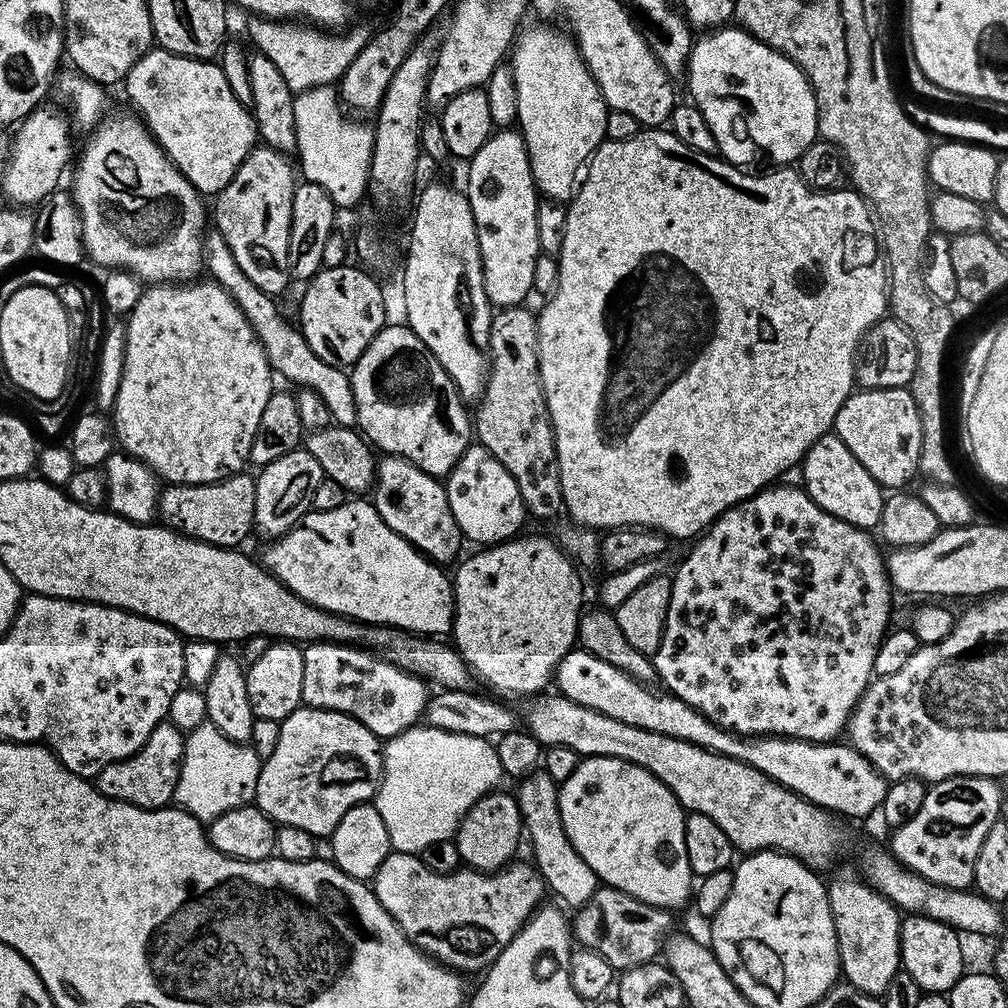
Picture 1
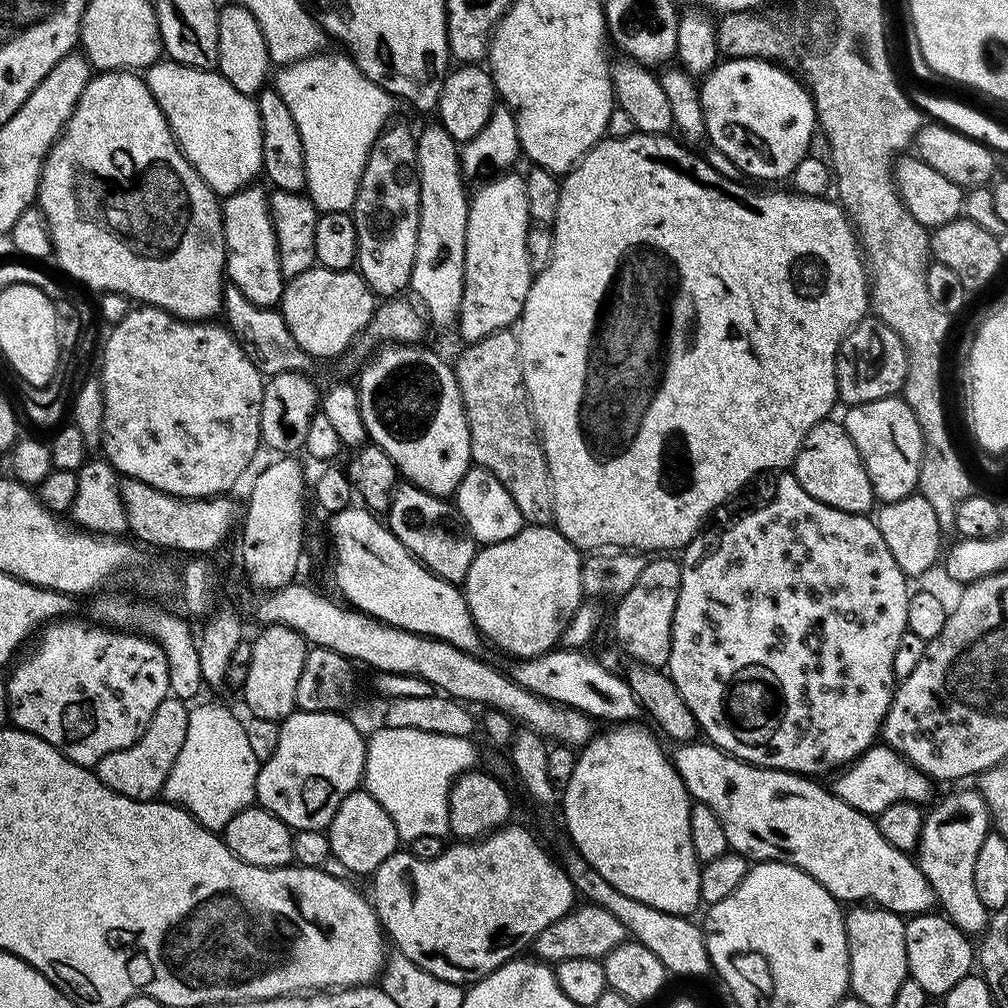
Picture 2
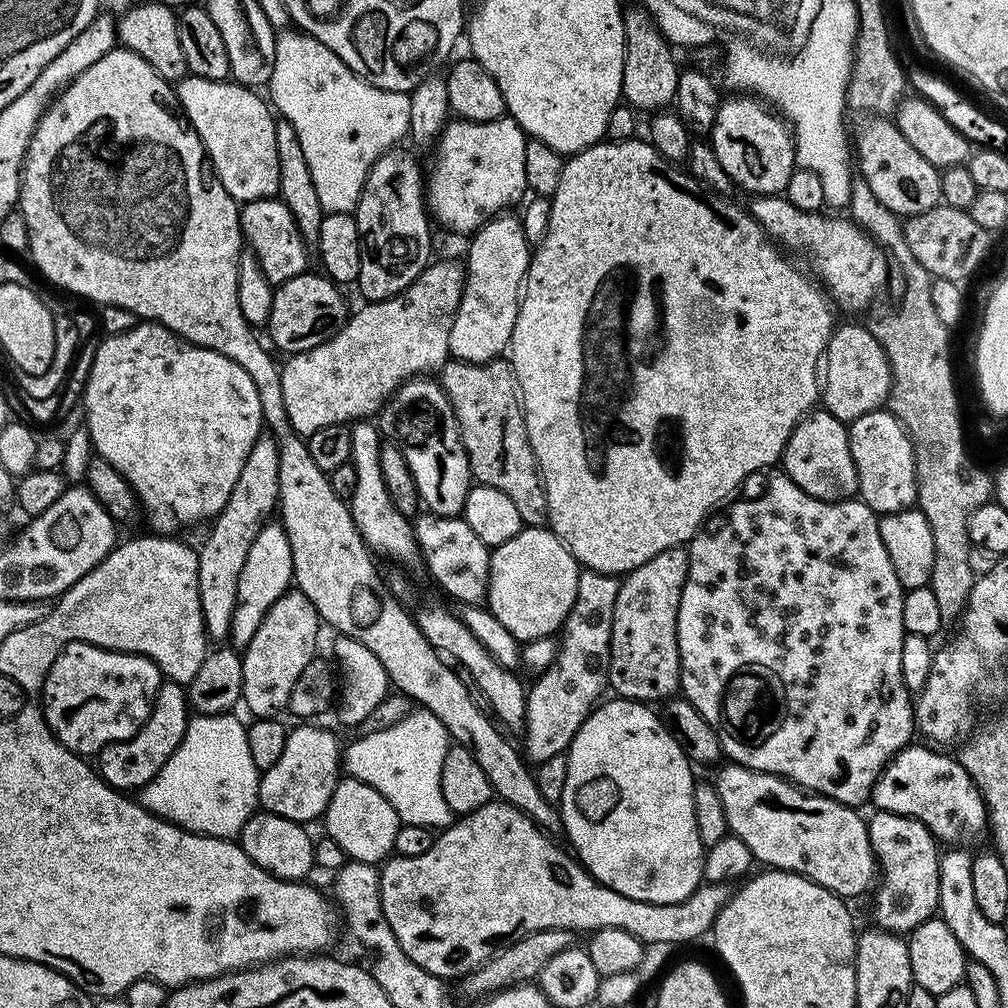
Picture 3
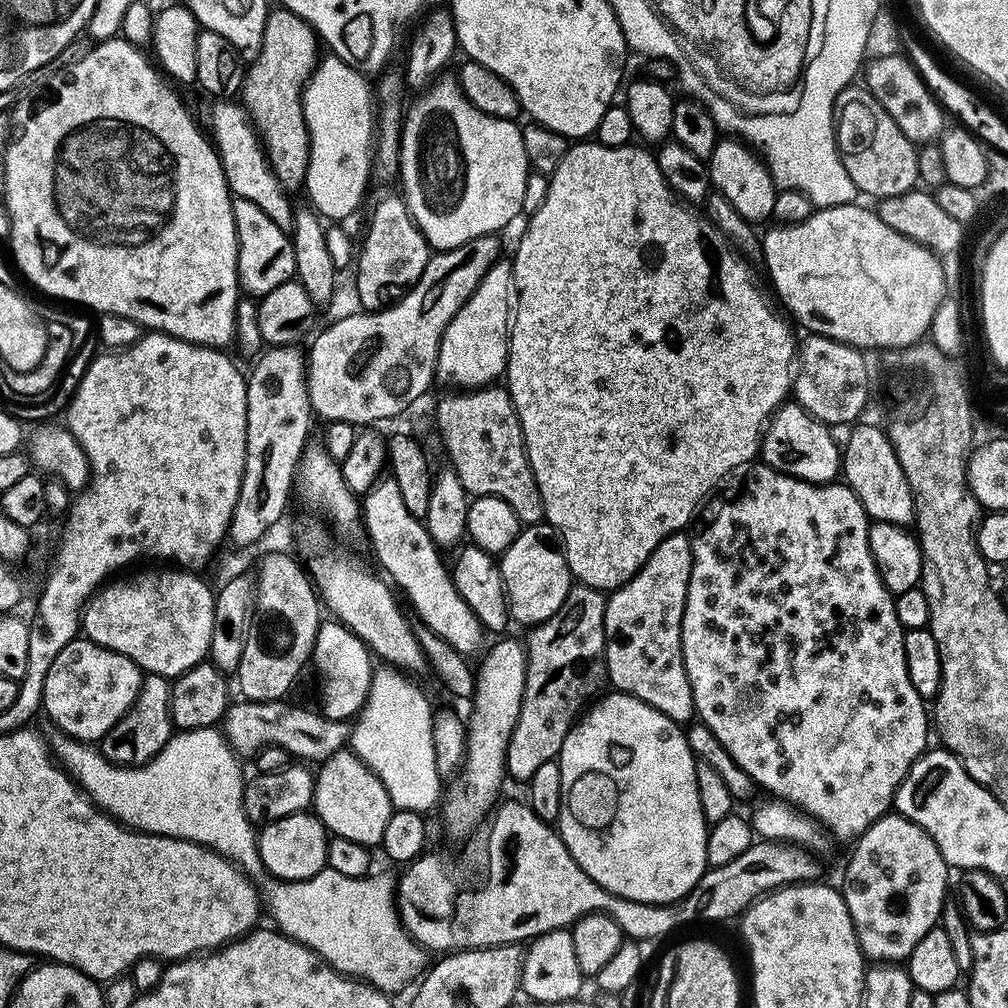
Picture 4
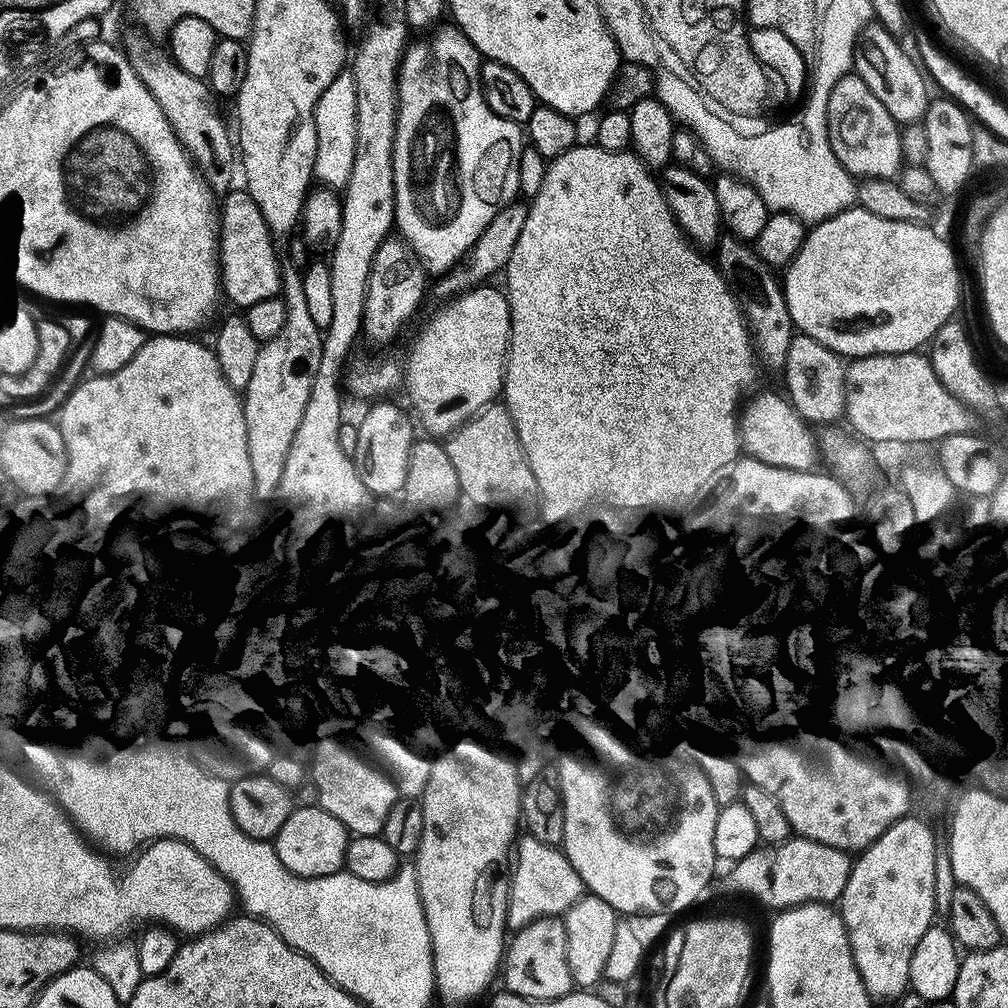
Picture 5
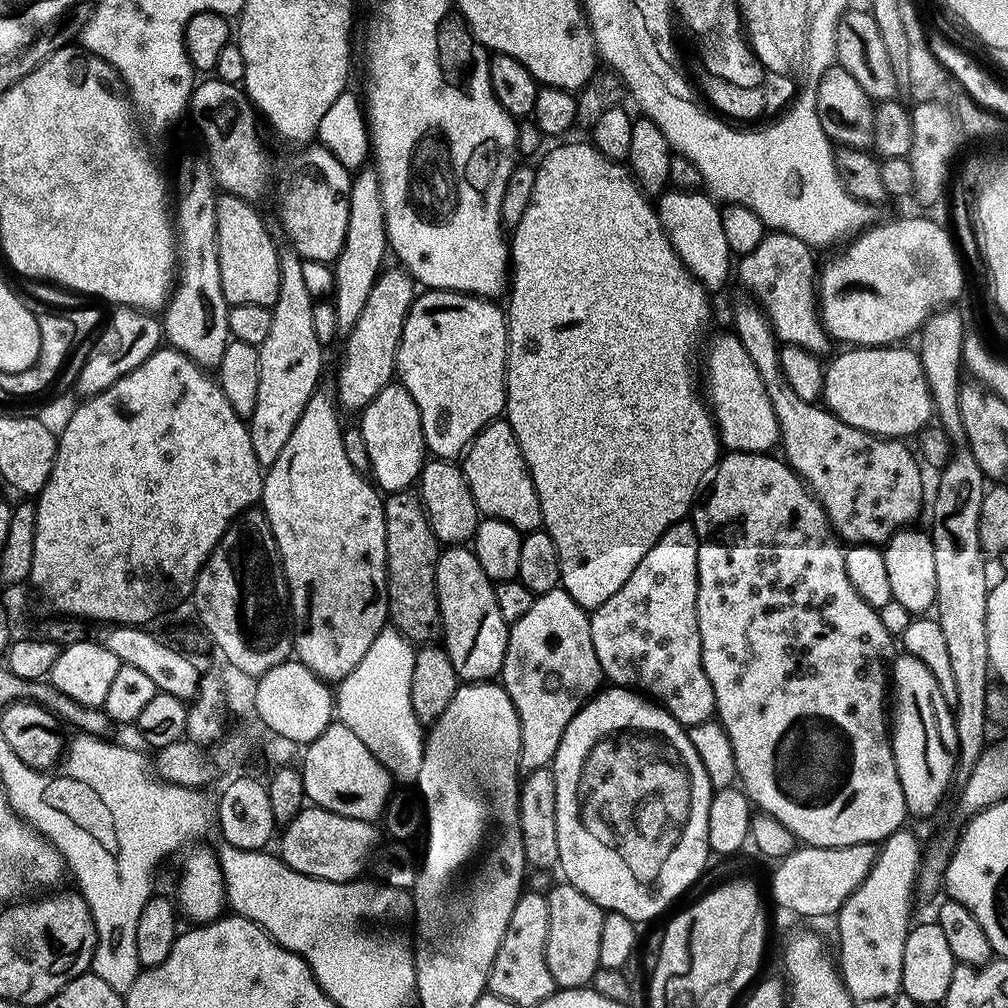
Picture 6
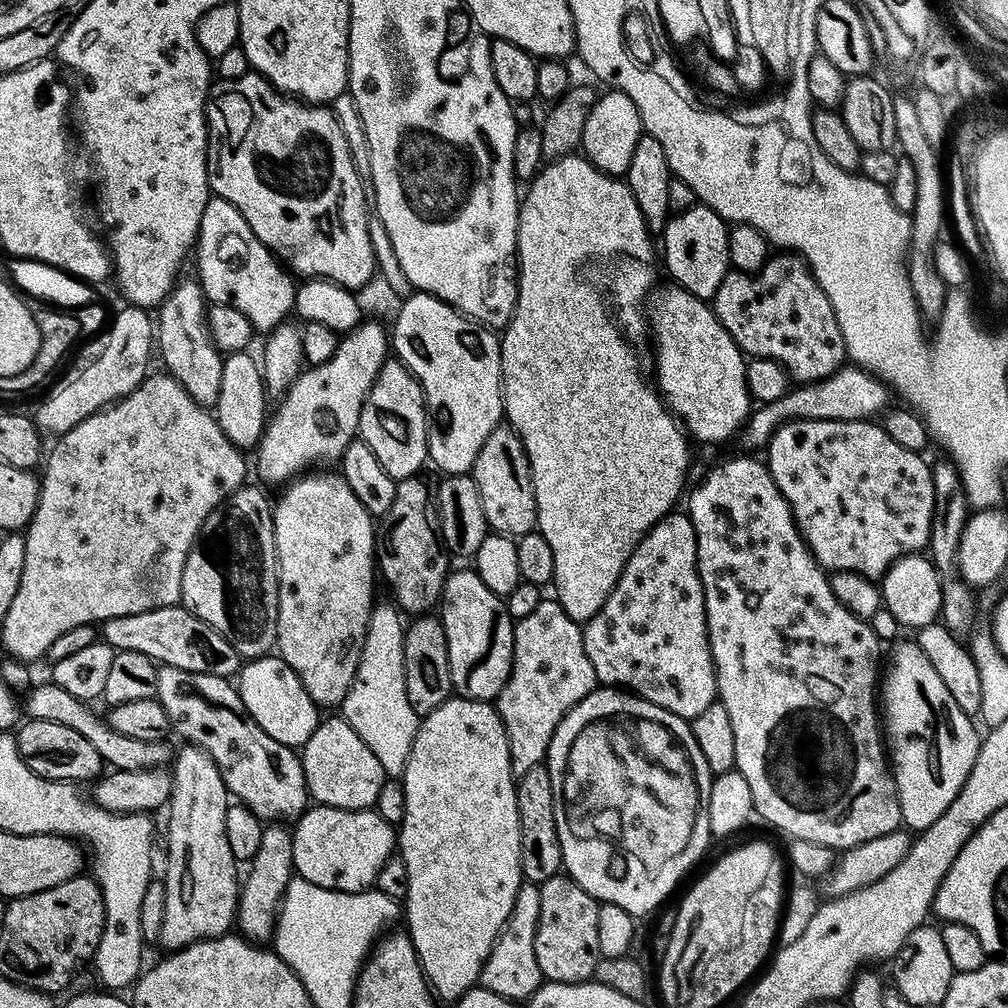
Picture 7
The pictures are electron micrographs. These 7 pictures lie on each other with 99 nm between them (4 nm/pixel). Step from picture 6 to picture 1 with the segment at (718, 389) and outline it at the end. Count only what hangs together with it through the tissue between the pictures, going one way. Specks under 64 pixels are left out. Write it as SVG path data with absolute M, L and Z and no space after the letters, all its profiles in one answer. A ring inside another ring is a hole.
M835 434L818 438L814 446L805 454L802 461L804 481L802 487L808 497L822 510L834 514L834 518L842 518L842 522L850 522L854 526L865 530L872 530L879 525L882 518L882 506L886 496L879 482L850 454L846 442Z

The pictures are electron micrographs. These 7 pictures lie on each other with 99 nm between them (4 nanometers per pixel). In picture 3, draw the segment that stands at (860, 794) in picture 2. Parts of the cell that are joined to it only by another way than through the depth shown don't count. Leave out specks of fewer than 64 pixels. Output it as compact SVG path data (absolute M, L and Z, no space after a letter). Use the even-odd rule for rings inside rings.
M913 742L903 748L898 755L882 770L878 782L872 788L871 803L881 812L893 812L896 815L909 816L923 822L937 841L945 840L948 846L964 846L967 840L972 840L980 831L985 831L988 823L988 810L980 797L976 784L966 774L959 759L943 756L943 751L933 750L923 743Z

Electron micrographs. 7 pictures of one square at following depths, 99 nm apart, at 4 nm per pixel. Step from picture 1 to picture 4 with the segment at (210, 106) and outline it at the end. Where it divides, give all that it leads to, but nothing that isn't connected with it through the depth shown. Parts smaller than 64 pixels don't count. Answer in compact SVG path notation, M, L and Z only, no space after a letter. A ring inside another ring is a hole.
M220 100L213 104L216 105L213 106L210 112L210 126L212 128L210 134L215 148L220 155L221 164L223 164L223 170L230 191L235 197L258 205L280 230L291 233L293 218L295 216L294 204L291 204L288 198L289 193L285 191L283 185L280 185L272 168L268 166L268 159L267 156L264 155L259 133L256 131L250 115L247 113L247 109L244 108L241 103L234 100Z

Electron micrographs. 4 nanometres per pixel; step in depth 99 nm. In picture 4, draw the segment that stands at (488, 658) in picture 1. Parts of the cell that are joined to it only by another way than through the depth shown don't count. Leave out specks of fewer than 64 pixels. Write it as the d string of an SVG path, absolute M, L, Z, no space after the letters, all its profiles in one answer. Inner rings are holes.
M547 522L521 527L518 538L510 542L505 552L499 553L498 565L504 583L508 615L515 623L517 620L520 624L535 626L546 622L558 614L562 602L566 602L568 591L574 586L574 577L568 569L561 545L552 525Z

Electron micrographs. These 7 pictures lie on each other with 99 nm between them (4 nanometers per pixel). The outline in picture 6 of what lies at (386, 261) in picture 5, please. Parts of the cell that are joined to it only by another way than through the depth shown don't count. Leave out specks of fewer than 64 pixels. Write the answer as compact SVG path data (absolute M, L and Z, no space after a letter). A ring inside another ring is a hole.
M385 267L377 275L370 290L370 298L366 298L366 306L362 306L362 314L358 314L358 322L347 333L348 345L344 348L344 361L340 364L340 373L336 376L336 388L334 387L335 395L343 407L345 404L348 408L362 410L387 384L393 383L402 326L406 322L412 301L418 295L412 277L403 267L395 267Z

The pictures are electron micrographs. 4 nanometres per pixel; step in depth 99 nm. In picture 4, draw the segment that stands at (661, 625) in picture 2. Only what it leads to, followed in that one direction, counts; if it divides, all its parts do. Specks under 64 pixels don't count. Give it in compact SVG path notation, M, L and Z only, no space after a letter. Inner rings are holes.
M683 531L665 536L635 576L623 588L615 589L604 605L604 660L608 663L608 680L616 690L631 690L640 700L654 704L678 725L684 726L696 716L690 678L684 669L684 658L678 654L678 632L668 628L668 612L679 614L685 608L686 590L692 569L692 541Z

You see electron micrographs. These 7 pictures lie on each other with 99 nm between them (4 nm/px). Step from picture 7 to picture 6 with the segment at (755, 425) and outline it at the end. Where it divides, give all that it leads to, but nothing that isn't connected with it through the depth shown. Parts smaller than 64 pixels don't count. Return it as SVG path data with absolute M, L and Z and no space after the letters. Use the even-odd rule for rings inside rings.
M848 346L832 361L827 361L824 370L824 386L822 389L823 407L833 412L839 420L854 426L871 436L881 438L908 438L911 432L927 429L932 420L933 402L927 378L924 376L920 357L915 351L904 346Z

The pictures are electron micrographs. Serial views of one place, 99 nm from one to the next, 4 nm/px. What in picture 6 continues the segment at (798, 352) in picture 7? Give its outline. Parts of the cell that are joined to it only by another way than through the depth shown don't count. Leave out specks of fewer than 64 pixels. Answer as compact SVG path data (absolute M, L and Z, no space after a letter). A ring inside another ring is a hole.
M772 230L758 242L754 251L739 257L740 265L737 268L735 265L734 276L749 292L745 293L764 309L781 345L802 348L809 354L821 354L830 345L830 337L818 311L818 263L812 252L802 238Z

